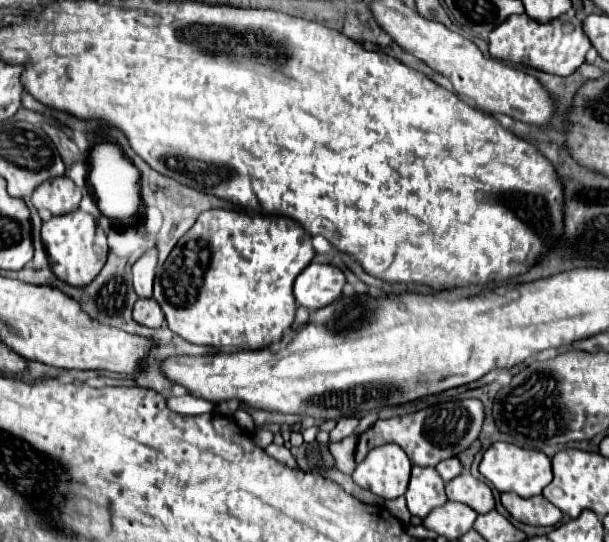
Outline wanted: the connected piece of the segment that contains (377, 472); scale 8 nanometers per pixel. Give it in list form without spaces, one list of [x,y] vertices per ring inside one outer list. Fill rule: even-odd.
[[[384,444],[368,452],[356,466],[352,478],[358,486],[374,492],[384,500],[404,496],[410,480],[410,460],[400,446]]]

